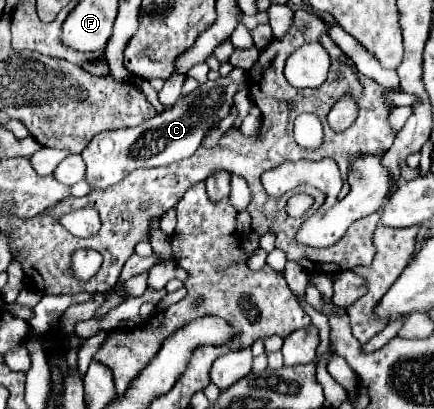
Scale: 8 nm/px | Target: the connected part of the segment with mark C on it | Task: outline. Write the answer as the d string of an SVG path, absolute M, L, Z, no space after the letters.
M233 69L227 77L205 81L189 95L181 95L175 105L167 107L163 113L141 123L139 127L115 129L95 135L81 151L87 167L87 181L95 189L105 189L139 167L161 167L191 157L199 149L207 129L217 119L225 119L231 113L233 95L243 87L247 87L247 73L243 69Z

